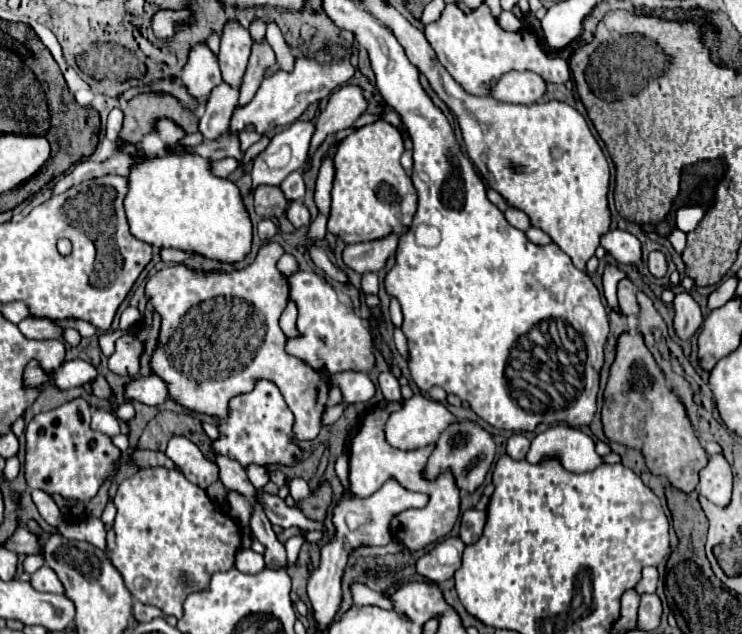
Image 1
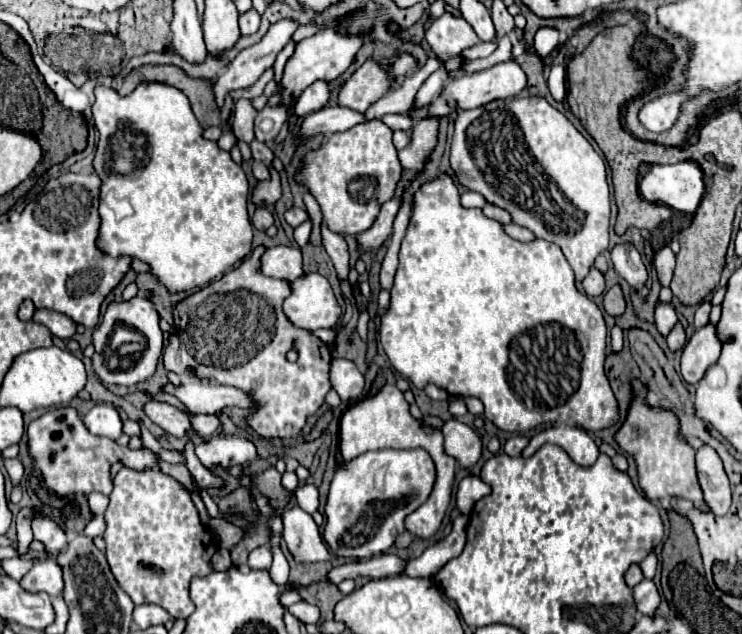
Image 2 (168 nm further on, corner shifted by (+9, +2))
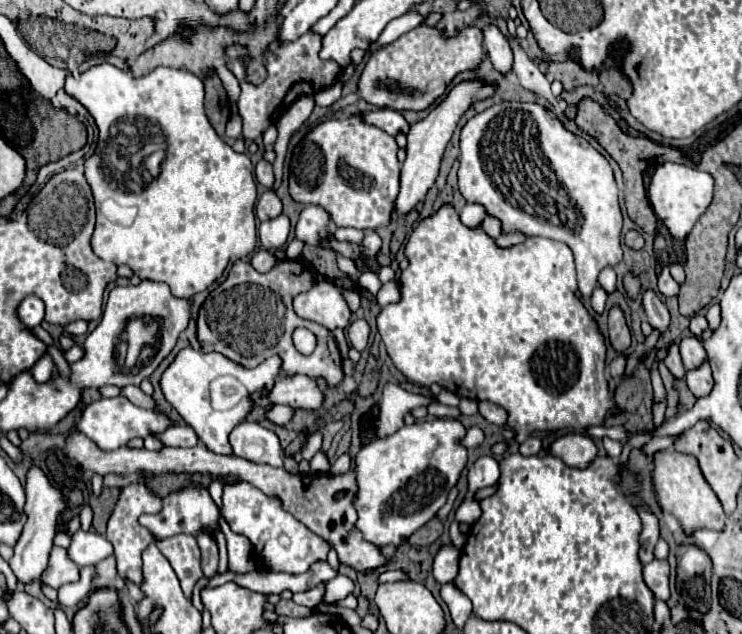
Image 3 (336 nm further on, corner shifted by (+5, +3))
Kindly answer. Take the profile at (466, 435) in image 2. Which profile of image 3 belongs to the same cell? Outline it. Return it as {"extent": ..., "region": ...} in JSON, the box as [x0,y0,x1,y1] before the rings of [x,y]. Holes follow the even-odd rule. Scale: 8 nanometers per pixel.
{"extent":[459,427,483,449],"region":[[[469,427],[467,433],[465,433],[465,437],[463,437],[459,443],[461,443],[465,449],[473,449],[473,447],[477,447],[477,445],[483,443],[483,431],[481,431],[479,427]]]}

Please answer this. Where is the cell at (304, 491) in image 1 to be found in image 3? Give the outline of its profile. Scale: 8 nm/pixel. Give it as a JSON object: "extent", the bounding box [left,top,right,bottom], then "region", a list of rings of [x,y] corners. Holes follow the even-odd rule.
{"extent":[309,453,329,475],"region":[[[317,453],[317,455],[311,459],[309,467],[311,467],[311,473],[313,473],[313,475],[317,475],[317,473],[329,473],[329,461],[327,461],[325,453]]]}

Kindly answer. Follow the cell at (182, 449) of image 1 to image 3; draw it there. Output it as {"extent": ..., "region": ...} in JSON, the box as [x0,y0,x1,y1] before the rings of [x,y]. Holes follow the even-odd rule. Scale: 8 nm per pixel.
{"extent":[229,421,283,467],"region":[[[243,421],[229,435],[229,443],[233,453],[251,461],[251,463],[267,463],[273,467],[283,467],[283,451],[279,439],[273,431],[263,429],[257,423]]]}

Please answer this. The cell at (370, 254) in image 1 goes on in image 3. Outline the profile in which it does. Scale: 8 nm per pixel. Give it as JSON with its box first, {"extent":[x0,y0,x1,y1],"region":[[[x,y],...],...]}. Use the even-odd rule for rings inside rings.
{"extent":[391,79,497,223],"region":[[[481,79],[461,81],[461,83],[453,85],[447,91],[447,95],[441,97],[441,101],[435,103],[435,107],[427,113],[427,117],[423,117],[411,125],[411,131],[407,133],[407,159],[403,161],[403,167],[401,167],[401,189],[395,199],[395,211],[391,213],[391,223],[397,223],[399,217],[405,217],[409,211],[413,211],[417,207],[417,203],[423,201],[427,191],[435,185],[445,147],[451,141],[453,129],[457,127],[457,121],[461,119],[461,115],[475,101],[493,97],[495,91],[497,91],[497,85],[491,81],[481,81]]]}

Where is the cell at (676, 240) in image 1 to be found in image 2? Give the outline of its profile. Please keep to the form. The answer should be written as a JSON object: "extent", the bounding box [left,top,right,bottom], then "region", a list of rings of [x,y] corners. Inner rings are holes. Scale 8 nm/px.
{"extent":[655,246,675,286],"region":[[[665,246],[655,256],[655,270],[657,270],[657,278],[659,278],[661,286],[669,286],[671,284],[673,268],[675,268],[675,254],[671,252],[669,246]]]}

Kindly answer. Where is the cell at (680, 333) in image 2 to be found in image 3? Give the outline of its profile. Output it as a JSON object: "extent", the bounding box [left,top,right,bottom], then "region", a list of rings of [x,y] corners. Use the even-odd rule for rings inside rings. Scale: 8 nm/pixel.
{"extent":[679,337,707,369],"region":[[[697,337],[681,339],[679,347],[681,347],[681,359],[683,359],[685,369],[695,369],[707,359],[707,353],[705,353],[705,349]]]}

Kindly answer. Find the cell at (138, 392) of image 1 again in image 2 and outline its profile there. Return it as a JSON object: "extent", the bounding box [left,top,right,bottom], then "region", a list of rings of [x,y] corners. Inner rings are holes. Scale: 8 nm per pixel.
{"extent":[165,378,253,414],"region":[[[185,378],[185,384],[181,382],[177,388],[173,384],[165,386],[167,394],[177,396],[189,412],[203,412],[203,414],[217,414],[225,406],[239,406],[249,408],[253,404],[251,394],[235,388],[235,386],[219,386],[211,384],[209,380],[189,380]]]}

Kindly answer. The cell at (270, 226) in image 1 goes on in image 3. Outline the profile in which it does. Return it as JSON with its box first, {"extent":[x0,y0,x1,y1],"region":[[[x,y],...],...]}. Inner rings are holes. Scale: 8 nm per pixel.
{"extent":[255,191,281,221],"region":[[[265,191],[259,197],[255,213],[257,213],[259,221],[269,221],[269,219],[275,219],[277,215],[281,215],[281,201],[275,195],[275,191]]]}

